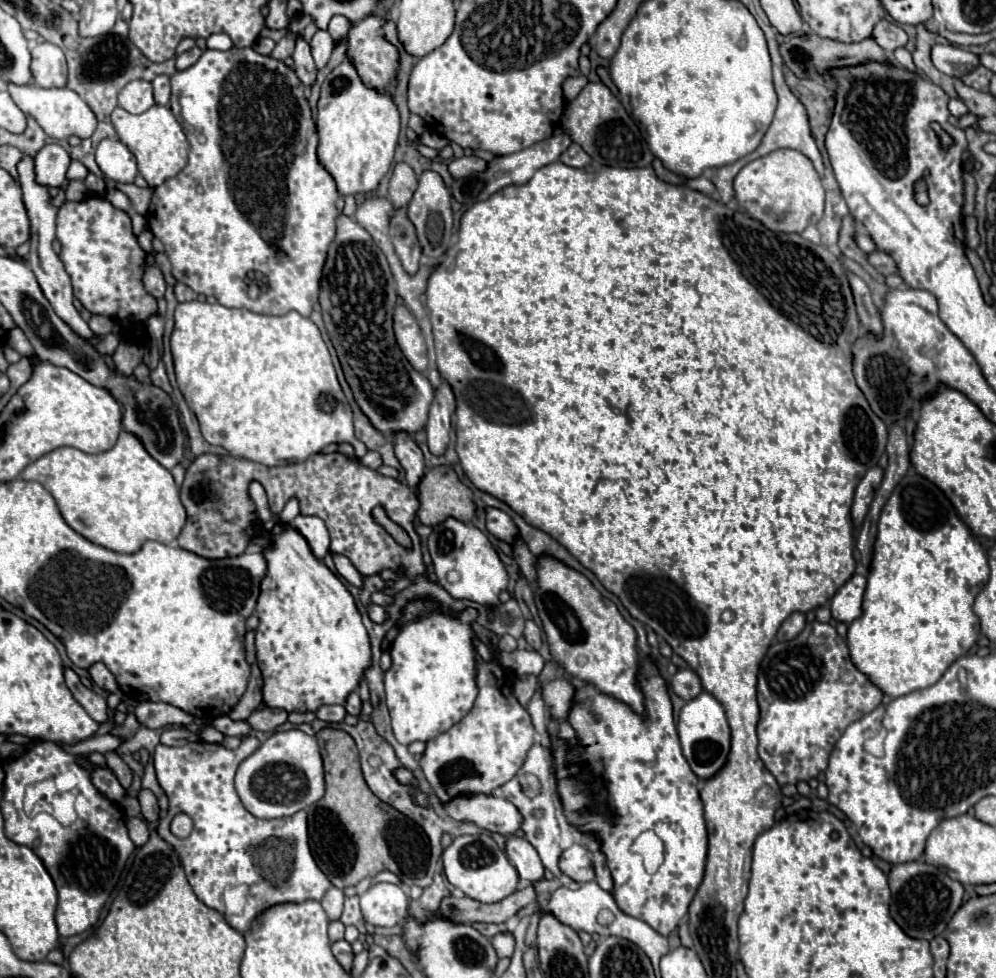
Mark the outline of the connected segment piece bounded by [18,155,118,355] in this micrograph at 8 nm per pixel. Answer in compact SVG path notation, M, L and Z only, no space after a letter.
M24 155L20 161L18 161L18 181L20 181L20 187L22 187L22 197L24 197L24 205L26 205L26 211L28 211L28 219L30 219L30 227L32 227L32 237L30 237L30 253L28 253L28 265L30 269L34 271L46 299L52 303L54 311L78 333L82 335L84 339L88 339L92 345L96 345L96 349L102 353L102 355L112 355L114 349L118 347L118 337L116 335L104 335L104 337L94 337L94 333L90 331L88 323L80 317L78 309L74 307L72 303L72 285L70 285L70 277L60 261L60 257L54 253L52 249L52 241L54 241L54 231L56 231L56 213L58 209L52 205L52 199L50 199L50 193L48 193L48 187L46 185L40 185L36 181L36 173L34 173L34 157L32 155Z

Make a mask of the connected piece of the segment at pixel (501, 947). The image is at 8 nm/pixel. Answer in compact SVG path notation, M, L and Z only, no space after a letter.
M498 933L492 939L492 945L494 945L498 957L510 957L514 953L514 937L510 933Z

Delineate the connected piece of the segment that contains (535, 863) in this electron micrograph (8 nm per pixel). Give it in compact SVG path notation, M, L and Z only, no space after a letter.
M506 835L504 851L506 851L510 863L516 867L520 879L536 883L544 877L544 865L540 863L536 849L524 837Z

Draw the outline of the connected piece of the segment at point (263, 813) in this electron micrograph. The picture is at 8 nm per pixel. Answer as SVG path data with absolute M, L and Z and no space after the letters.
M300 729L278 731L258 751L244 759L236 773L236 791L242 805L260 819L290 817L324 795L324 769L318 741Z

